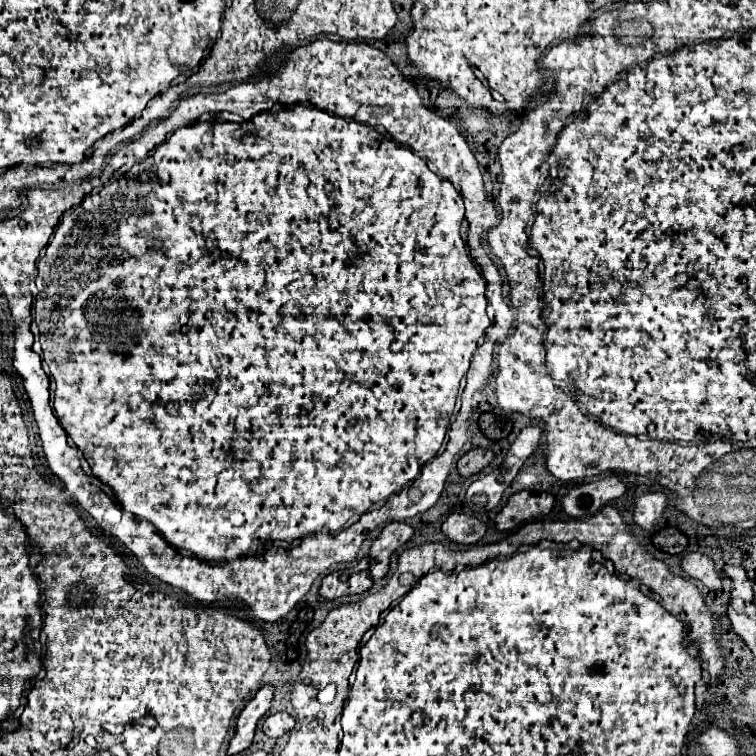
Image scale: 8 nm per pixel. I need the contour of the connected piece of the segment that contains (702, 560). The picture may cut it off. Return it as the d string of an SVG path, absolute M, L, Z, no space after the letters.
M692 552L686 554L682 558L682 568L690 578L700 580L704 586L708 586L710 590L720 590L722 588L722 576L716 570L716 562L700 552Z

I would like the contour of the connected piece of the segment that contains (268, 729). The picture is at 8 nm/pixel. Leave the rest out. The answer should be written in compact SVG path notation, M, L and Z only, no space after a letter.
M278 712L264 720L264 732L270 738L280 738L282 734L286 734L292 728L294 728L294 718L288 712Z

